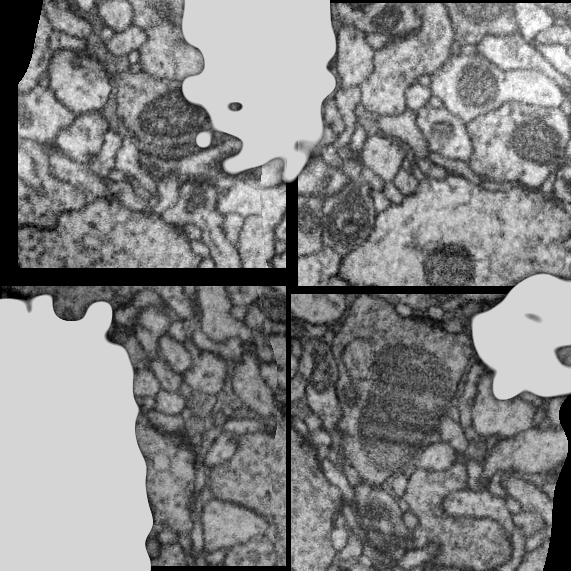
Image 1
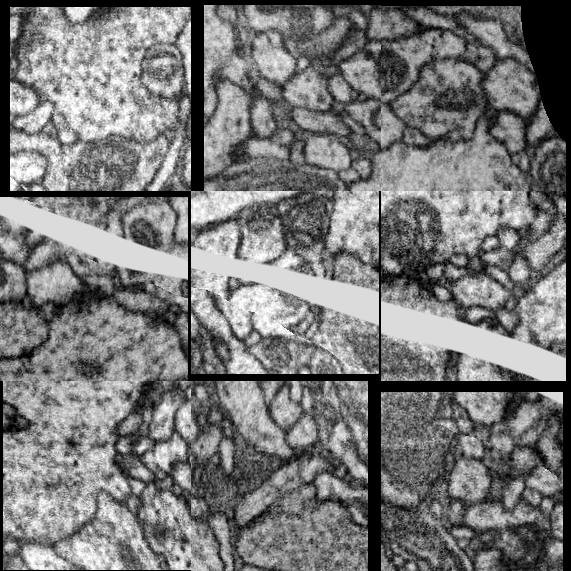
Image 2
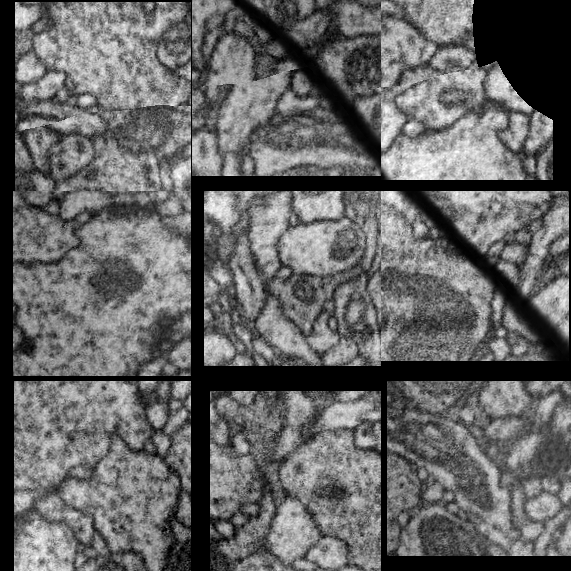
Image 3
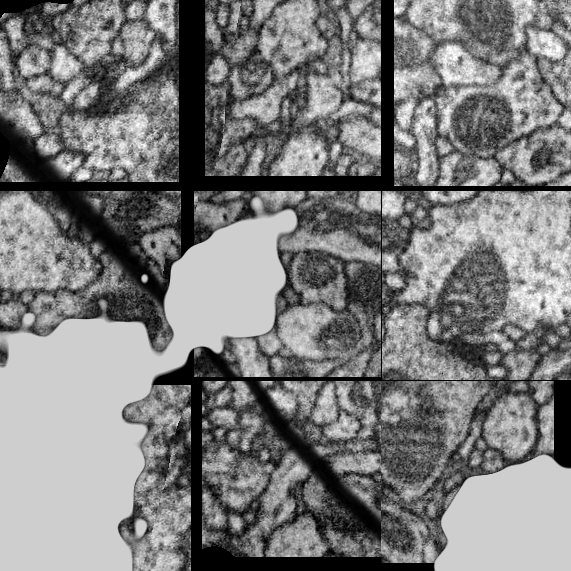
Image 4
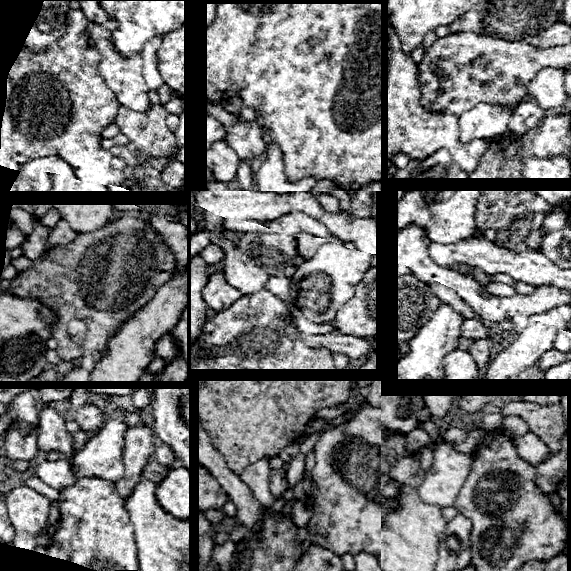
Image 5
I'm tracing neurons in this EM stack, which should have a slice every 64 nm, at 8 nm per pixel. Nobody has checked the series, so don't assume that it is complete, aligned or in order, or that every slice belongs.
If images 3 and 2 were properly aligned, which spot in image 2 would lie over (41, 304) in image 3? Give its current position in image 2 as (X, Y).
(19, 389)

